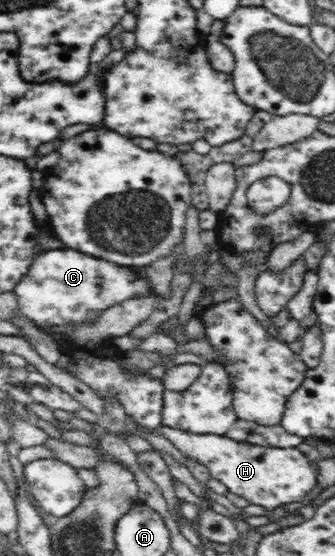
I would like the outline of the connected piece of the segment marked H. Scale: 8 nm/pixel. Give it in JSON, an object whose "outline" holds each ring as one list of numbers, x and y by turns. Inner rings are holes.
{"outline":[[161,426,160,431,187,459,194,459,207,467,211,477,224,483,228,492,244,497,252,505,261,505,268,511,286,503,303,502,306,493,310,493,318,482,315,465,296,447,280,449,257,446,224,435,195,434,168,426]]}

